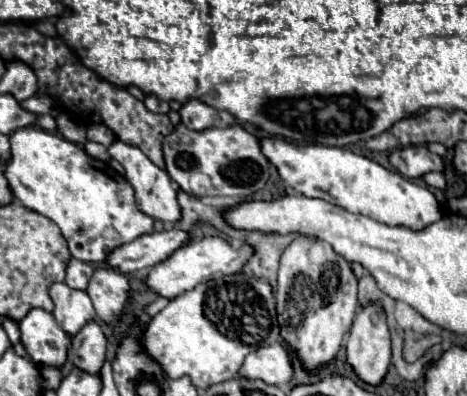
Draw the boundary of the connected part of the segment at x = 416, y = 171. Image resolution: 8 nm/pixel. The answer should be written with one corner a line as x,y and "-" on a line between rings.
404,147
390,153
390,163
400,175
408,179
420,179
428,171
442,171
444,161
440,155
430,153
426,147

